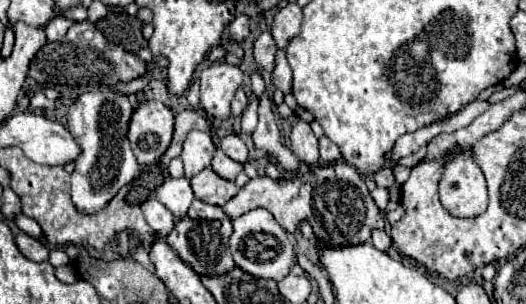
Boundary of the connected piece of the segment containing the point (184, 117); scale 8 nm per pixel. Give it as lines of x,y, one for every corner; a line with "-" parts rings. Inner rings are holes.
183,110
175,116
175,134
173,134
173,142
171,146
167,148
165,156
163,156
163,164
169,164
171,158
179,156
181,154
181,146
183,146
183,140
185,136
191,132
191,130
203,130
203,132
209,132
209,118
199,112
199,110

